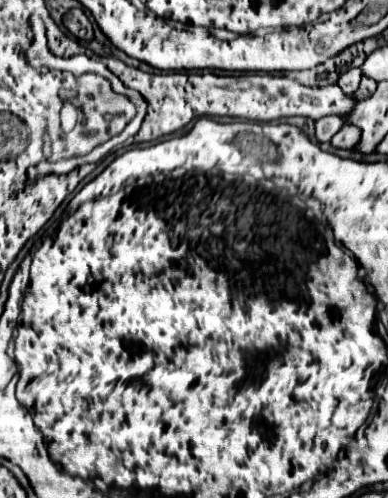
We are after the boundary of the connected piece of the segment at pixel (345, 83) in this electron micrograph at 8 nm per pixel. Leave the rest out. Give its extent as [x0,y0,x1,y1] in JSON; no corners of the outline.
[338,68,361,97]

